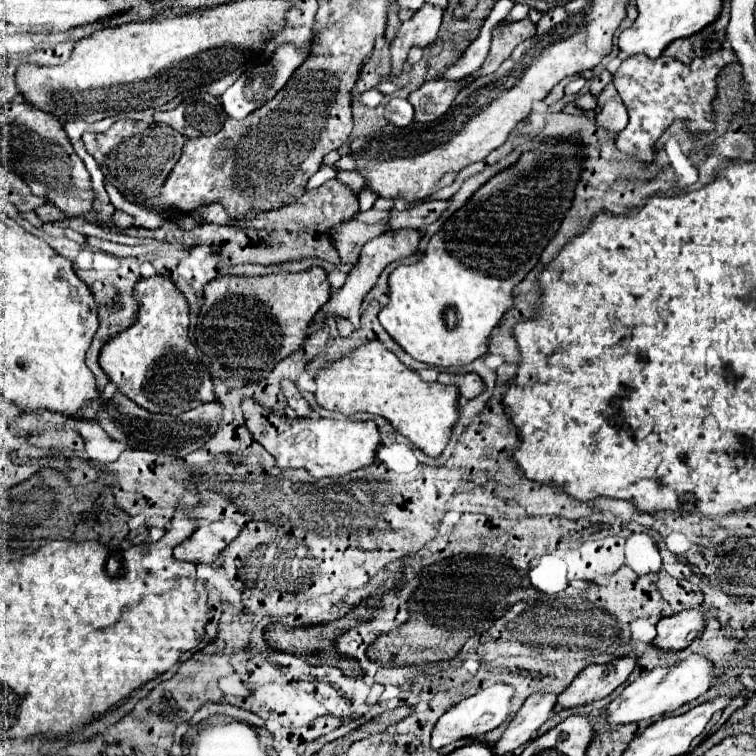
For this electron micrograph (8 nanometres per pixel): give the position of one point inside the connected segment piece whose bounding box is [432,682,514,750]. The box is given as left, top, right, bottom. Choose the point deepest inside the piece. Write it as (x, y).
(474, 716)

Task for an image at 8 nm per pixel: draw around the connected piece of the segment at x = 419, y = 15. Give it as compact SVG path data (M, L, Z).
M424 4L424 8L416 10L410 20L402 22L398 34L392 40L392 74L400 74L402 64L406 62L406 54L412 46L428 46L438 38L438 30L442 24L444 10L434 4Z

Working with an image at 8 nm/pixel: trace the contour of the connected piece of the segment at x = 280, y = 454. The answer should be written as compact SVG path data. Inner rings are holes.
M252 398L242 400L242 412L252 438L276 458L280 468L306 468L316 478L344 476L372 464L380 444L380 434L372 420L330 420L320 416L292 420L282 414L272 414Z

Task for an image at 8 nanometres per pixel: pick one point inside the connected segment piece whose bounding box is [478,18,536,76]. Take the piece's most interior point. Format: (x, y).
(504, 41)

